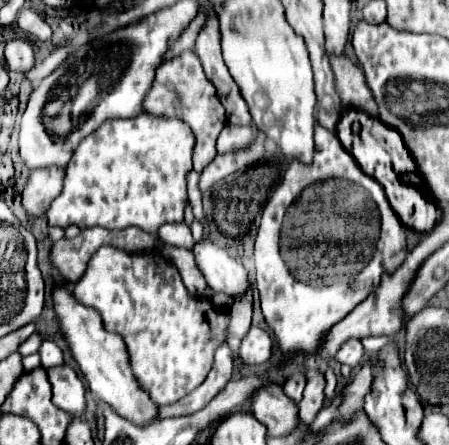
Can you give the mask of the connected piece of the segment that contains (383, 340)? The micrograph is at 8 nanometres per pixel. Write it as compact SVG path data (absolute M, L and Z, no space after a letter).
M387 336L381 337L366 337L361 340L361 343L365 350L365 356L361 363L368 360L369 357L375 355L379 350L386 346L390 342Z

